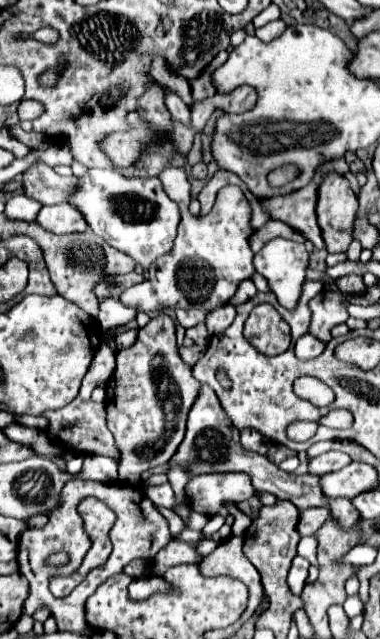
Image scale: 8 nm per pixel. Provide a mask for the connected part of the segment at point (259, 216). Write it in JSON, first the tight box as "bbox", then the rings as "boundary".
{"bbox":[243,189,269,229],"boundary":[[[245,189],[243,191],[245,193],[245,197],[249,199],[249,203],[251,203],[251,225],[257,229],[257,227],[261,227],[261,225],[265,225],[267,221],[269,221],[269,215],[265,215],[265,209],[259,205],[259,201]]]}

